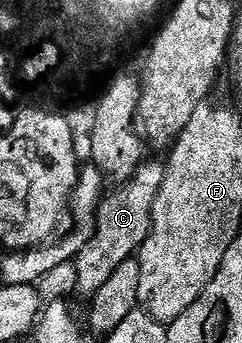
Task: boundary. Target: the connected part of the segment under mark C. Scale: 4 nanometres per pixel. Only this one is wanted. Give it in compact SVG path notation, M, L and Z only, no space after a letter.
M144 160L139 169L128 181L118 186L116 193L108 192L99 202L99 209L95 212L95 230L93 239L85 243L83 250L75 256L73 268L75 268L75 281L79 284L79 293L85 299L91 299L95 293L101 291L113 276L113 271L121 267L121 263L132 260L133 255L138 254L139 248L145 243L145 239L151 233L151 220L153 219L153 203L157 203L157 195L161 191L161 183L165 183L166 164L162 160Z

